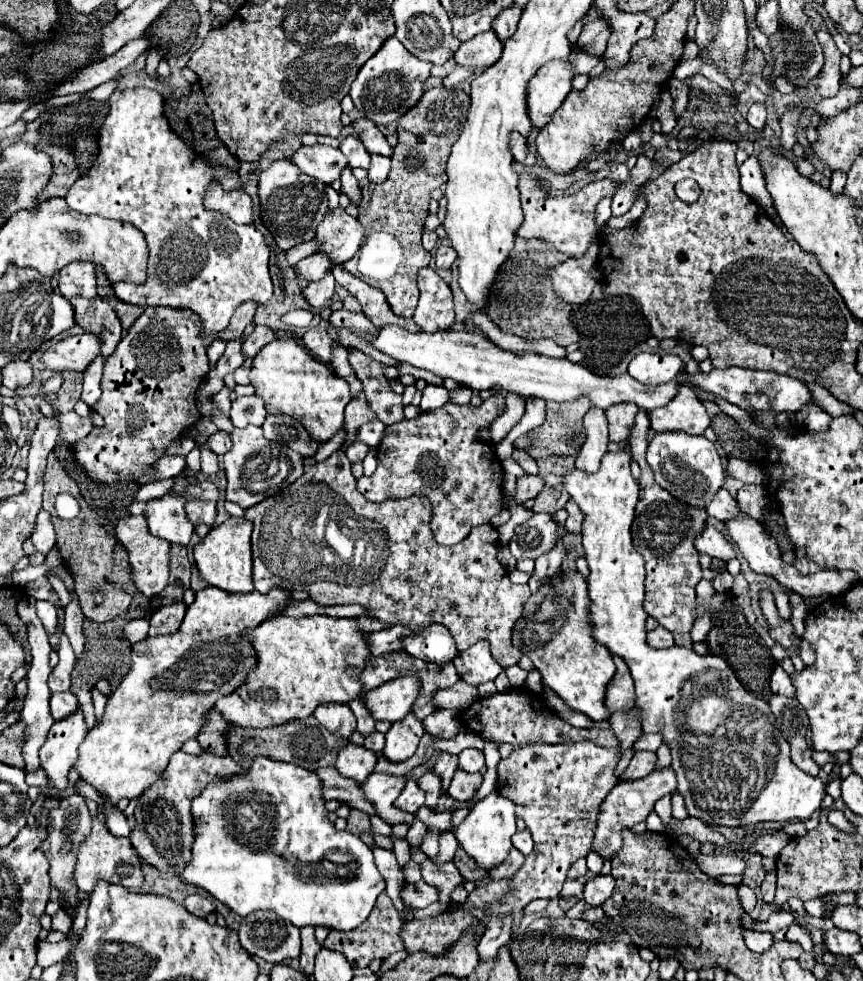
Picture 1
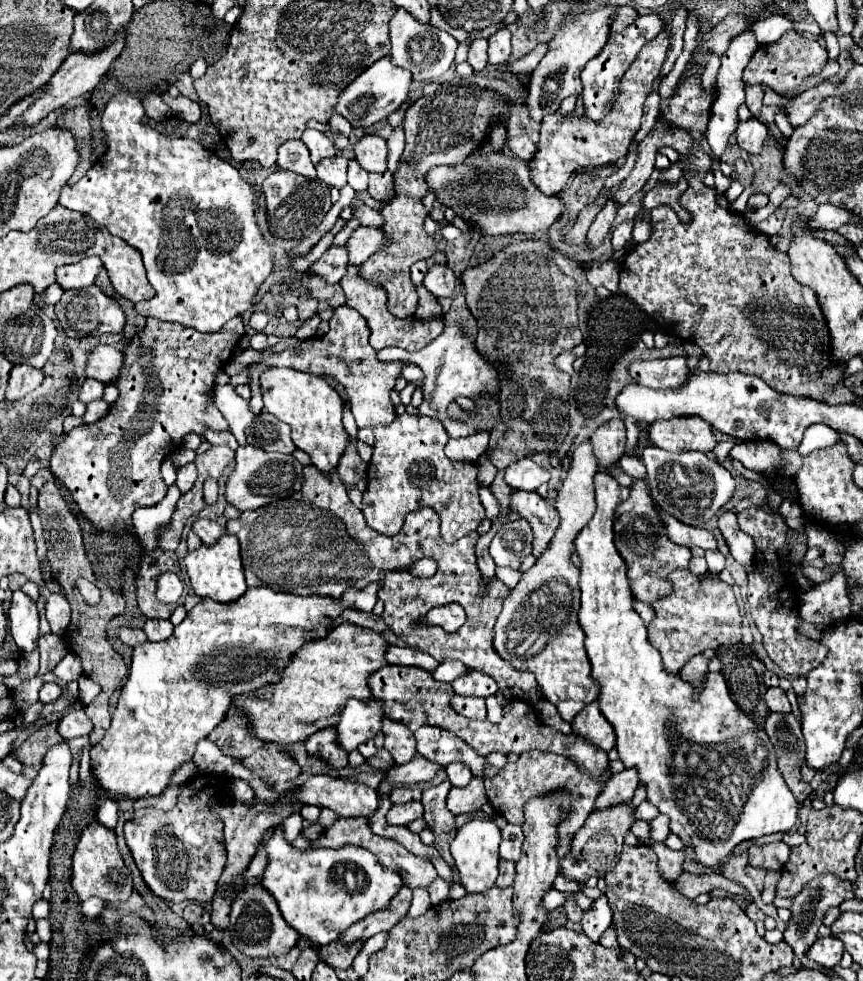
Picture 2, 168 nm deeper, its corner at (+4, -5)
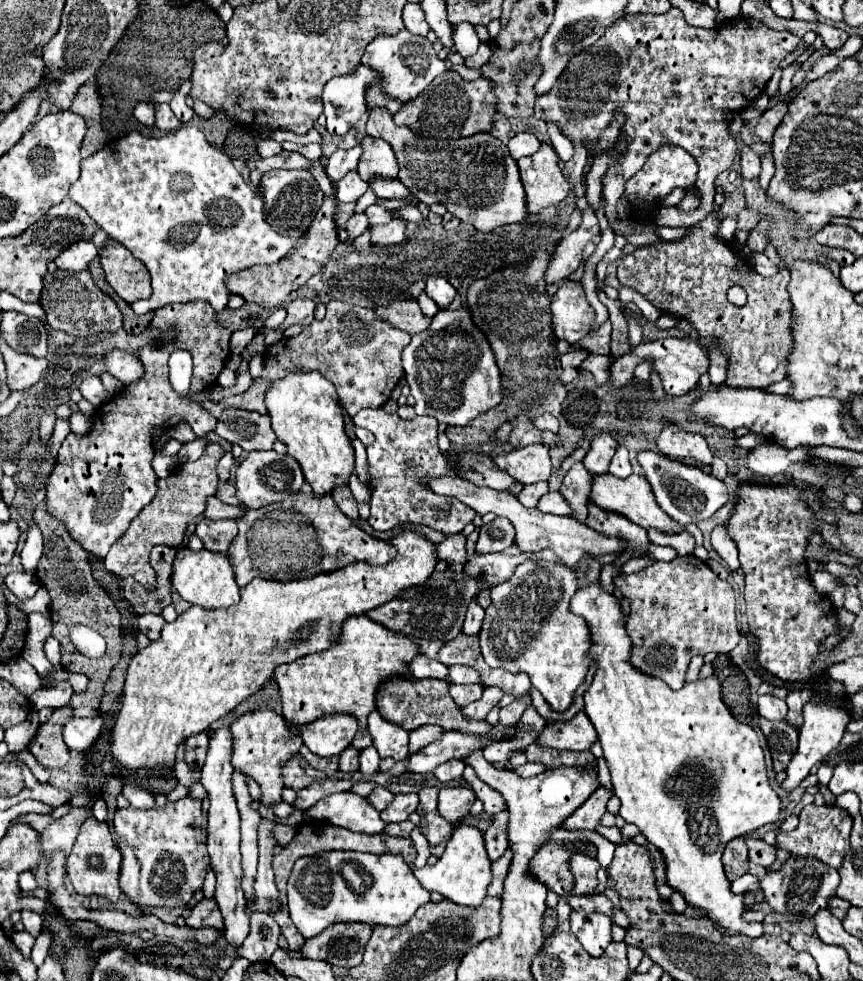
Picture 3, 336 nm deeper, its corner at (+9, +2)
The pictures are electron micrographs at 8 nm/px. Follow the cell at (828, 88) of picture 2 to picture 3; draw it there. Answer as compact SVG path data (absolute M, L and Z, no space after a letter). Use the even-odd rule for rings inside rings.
M778 101L772 109L768 109L768 111L760 117L758 125L754 127L754 135L756 135L762 143L772 143L772 135L774 135L778 123L782 121L782 117L786 115L786 111L788 111L788 105L782 103L782 101Z

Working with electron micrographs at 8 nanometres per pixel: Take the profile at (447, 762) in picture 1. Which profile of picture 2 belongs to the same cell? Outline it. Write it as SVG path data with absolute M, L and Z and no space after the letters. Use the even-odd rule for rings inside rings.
M443 780L437 786L429 786L427 790L423 790L423 806L425 806L425 818L429 818L429 826L435 834L435 846L441 852L441 856L445 858L447 864L453 864L453 856L449 852L449 844L455 838L455 816L451 814L451 810L445 804L445 798L451 790L451 782Z

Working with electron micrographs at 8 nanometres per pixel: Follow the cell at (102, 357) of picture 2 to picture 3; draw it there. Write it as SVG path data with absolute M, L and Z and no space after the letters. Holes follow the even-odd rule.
M114 349L106 355L104 359L108 373L112 373L116 379L120 379L124 385L134 383L136 379L140 379L140 375L144 375L144 367L140 363L140 359L132 353Z

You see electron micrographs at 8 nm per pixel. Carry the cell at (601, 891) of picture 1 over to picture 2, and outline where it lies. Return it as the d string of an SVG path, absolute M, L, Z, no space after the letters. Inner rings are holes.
M599 896L599 898L593 902L593 906L583 912L581 924L583 924L583 932L585 932L591 940L597 942L599 936L611 926L611 908L609 908L605 896Z

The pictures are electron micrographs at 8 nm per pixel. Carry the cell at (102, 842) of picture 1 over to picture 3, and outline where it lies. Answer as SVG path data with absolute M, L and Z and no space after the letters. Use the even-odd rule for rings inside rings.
M90 817L82 823L78 839L72 847L72 853L68 855L68 877L70 877L76 893L80 893L80 895L102 895L108 901L116 903L120 897L120 887L118 887L120 861L122 861L122 857L114 845L108 823L100 823L94 817Z

